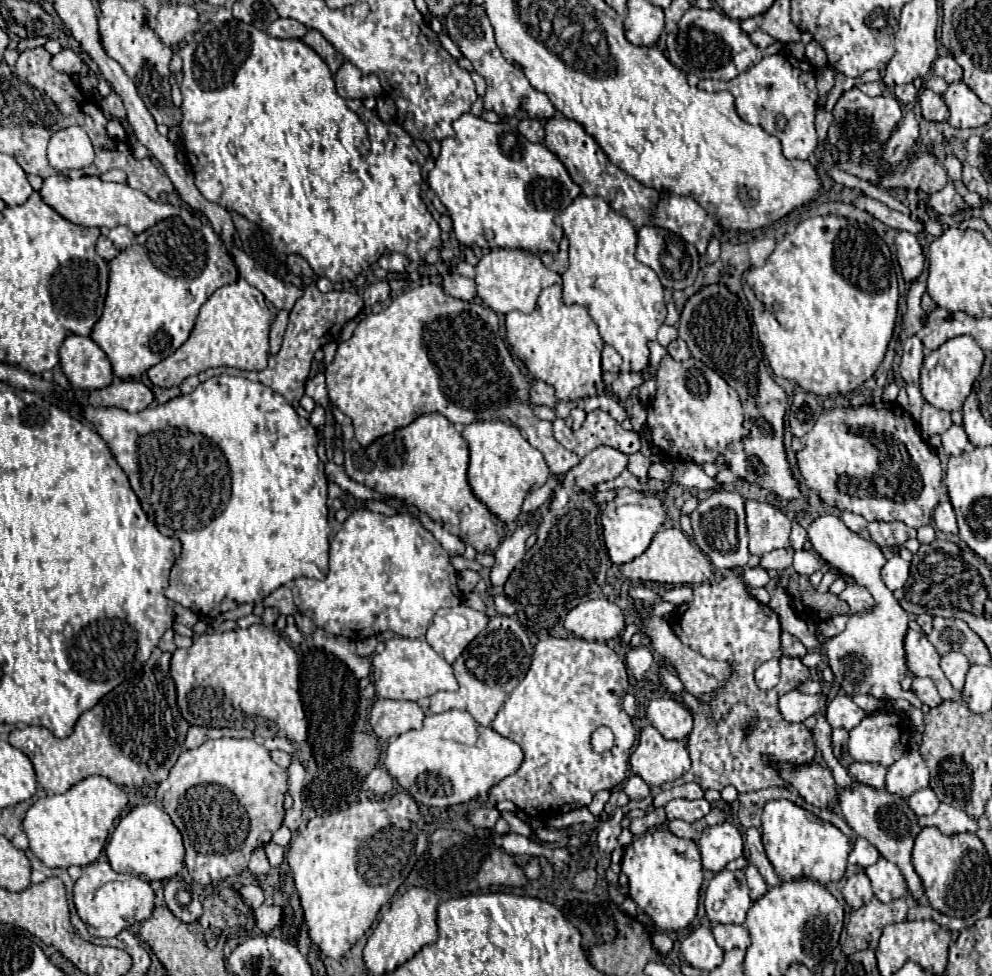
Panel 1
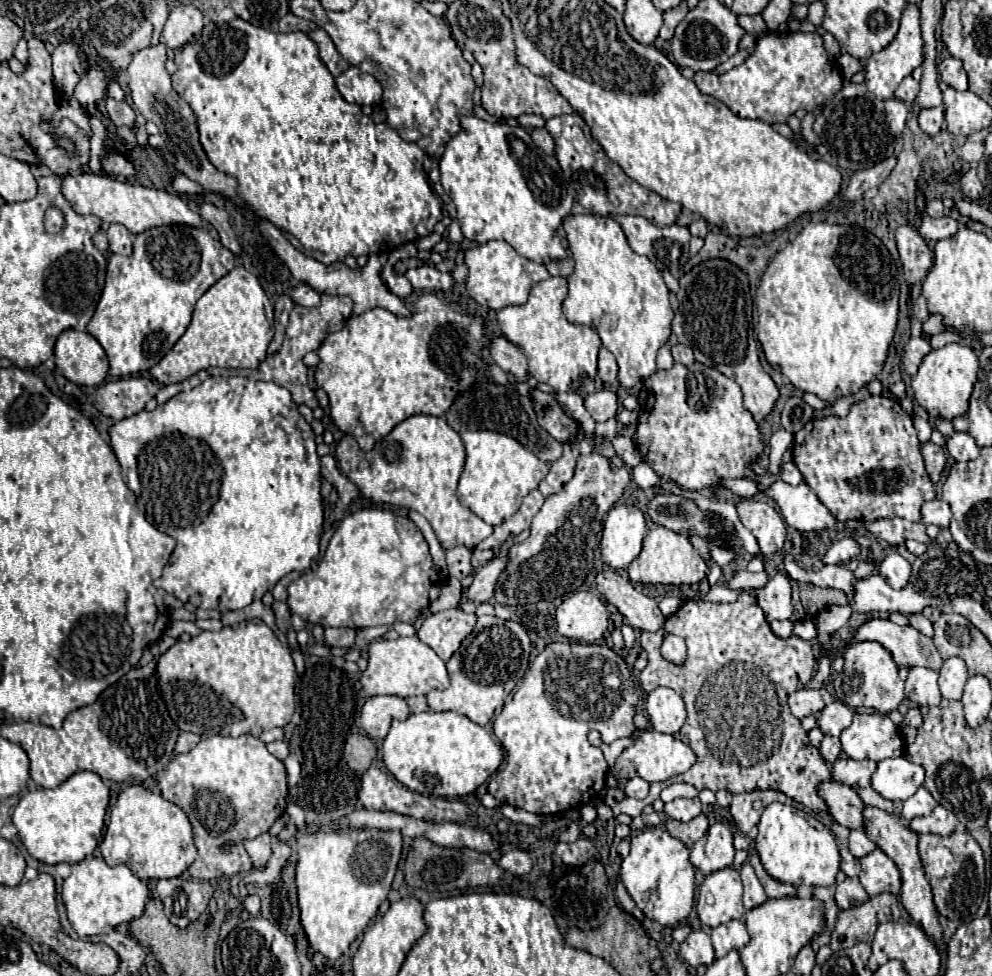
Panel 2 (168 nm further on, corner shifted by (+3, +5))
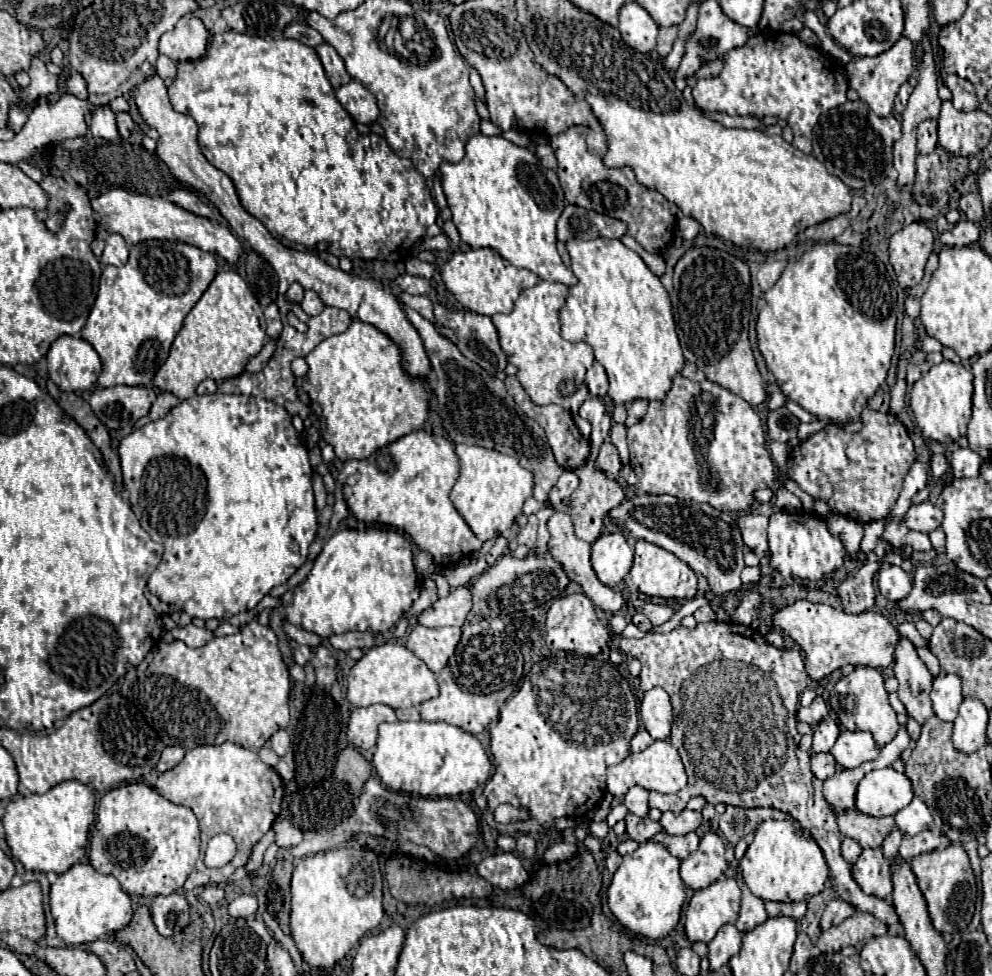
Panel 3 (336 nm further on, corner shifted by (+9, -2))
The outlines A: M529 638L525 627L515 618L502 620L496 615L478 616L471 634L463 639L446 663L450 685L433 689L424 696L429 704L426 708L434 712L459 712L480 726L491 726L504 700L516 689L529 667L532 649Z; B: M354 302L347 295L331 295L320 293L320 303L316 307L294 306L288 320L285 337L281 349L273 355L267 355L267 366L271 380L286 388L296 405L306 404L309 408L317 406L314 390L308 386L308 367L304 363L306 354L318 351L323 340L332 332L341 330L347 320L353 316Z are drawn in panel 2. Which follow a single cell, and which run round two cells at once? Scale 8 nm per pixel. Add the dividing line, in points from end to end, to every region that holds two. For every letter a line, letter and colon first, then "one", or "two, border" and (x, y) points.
A: one
B: one

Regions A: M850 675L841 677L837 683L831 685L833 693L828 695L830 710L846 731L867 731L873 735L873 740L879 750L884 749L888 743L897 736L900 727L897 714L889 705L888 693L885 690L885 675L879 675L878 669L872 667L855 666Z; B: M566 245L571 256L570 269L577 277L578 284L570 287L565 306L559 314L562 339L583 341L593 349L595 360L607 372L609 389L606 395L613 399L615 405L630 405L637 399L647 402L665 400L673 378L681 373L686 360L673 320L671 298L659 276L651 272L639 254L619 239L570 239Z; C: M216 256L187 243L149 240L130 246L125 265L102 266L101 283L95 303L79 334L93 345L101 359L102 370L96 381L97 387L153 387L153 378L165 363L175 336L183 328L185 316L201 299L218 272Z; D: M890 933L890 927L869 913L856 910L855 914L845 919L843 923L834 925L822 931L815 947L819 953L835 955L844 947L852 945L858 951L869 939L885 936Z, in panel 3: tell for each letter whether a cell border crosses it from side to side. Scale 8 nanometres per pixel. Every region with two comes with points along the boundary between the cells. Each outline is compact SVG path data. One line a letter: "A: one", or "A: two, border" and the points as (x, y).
A: one
B: one
C: one
D: one

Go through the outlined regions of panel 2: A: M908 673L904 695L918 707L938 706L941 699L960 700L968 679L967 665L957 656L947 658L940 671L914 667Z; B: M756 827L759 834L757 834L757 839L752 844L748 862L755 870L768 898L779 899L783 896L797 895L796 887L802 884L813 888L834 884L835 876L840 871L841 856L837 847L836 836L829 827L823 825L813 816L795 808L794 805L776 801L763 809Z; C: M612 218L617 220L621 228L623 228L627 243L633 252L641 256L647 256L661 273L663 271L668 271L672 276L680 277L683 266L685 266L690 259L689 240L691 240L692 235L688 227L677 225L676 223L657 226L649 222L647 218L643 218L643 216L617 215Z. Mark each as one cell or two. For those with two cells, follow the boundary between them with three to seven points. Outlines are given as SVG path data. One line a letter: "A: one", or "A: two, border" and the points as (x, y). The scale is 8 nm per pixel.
A: two, border (938, 671), (937, 683), (942, 698)
B: two, border (752, 850), (756, 852), (762, 866), (769, 874), (795, 887)
C: one

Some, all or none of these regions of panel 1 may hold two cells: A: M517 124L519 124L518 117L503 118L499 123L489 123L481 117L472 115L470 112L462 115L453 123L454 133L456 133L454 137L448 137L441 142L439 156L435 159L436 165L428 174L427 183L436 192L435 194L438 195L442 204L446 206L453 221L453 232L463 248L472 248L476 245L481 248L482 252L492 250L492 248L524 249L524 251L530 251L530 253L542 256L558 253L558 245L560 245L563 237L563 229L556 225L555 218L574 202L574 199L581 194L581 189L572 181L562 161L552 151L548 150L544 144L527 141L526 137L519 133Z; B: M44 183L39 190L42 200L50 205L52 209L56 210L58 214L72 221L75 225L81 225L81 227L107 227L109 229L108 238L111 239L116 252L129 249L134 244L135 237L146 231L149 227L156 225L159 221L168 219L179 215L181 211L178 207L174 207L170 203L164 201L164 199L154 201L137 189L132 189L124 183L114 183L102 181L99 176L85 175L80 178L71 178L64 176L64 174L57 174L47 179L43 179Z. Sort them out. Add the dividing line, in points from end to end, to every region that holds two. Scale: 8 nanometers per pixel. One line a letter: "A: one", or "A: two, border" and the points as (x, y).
A: one
B: two, border (109, 229), (114, 226), (125, 225), (136, 235)

